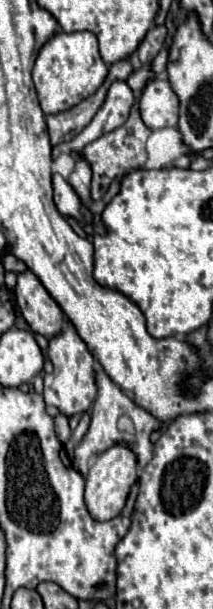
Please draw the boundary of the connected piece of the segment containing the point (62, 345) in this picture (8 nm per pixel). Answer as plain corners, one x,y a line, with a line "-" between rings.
67,327
57,337
49,339
47,355
53,363
53,371
51,371
51,375
43,377
43,381
45,381
45,391
43,391
45,403
55,405
65,417
85,413
91,407
91,403
95,399
95,393
97,393
95,371
93,371
95,359
89,353
87,345
81,341
81,337
77,335
77,331
73,327

